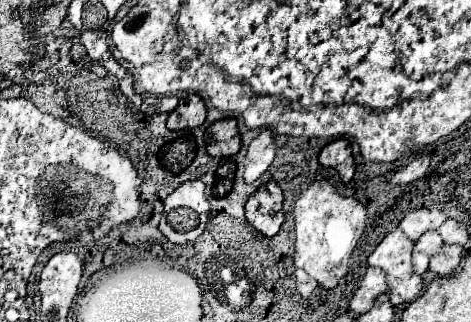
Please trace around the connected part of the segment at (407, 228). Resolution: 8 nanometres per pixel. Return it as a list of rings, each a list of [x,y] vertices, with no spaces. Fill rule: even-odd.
[[[418,209],[418,211],[410,211],[406,213],[406,217],[400,221],[400,229],[412,239],[418,241],[422,233],[438,229],[444,221],[448,219],[446,213],[438,211],[438,209]]]

